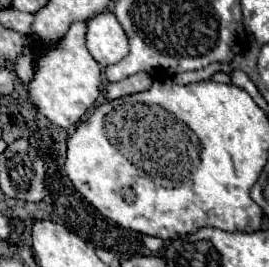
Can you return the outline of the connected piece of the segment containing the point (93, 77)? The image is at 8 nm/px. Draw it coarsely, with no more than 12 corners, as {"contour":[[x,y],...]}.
{"contour":[[75,22],[39,54],[27,86],[39,112],[71,128],[101,96],[101,66]]}

